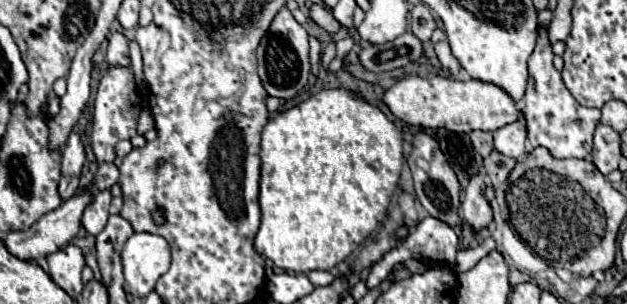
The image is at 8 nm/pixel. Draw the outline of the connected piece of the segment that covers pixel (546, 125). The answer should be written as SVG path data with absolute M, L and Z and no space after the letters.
M538 26L536 46L528 60L530 80L524 94L524 120L528 128L528 140L532 142L532 146L548 148L550 154L556 158L588 158L588 154L592 152L592 134L600 122L600 110L586 108L572 98L562 82L560 72L554 68L552 58L554 52L548 40L548 32Z

